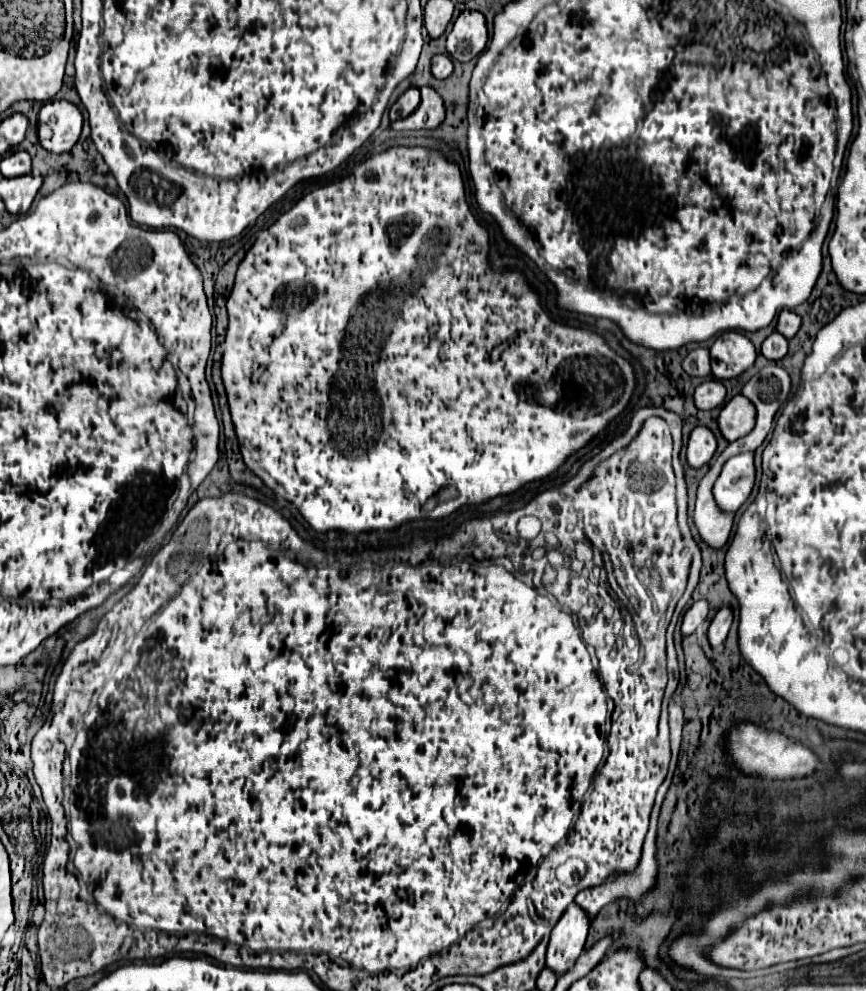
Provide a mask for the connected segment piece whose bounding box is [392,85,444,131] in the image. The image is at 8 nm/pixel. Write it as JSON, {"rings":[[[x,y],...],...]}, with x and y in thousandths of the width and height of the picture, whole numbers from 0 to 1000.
{"rings":[[[485,88],[487,94],[487,102],[483,106],[483,110],[453,124],[453,130],[457,132],[469,132],[469,130],[503,130],[510,122],[513,122],[513,102],[510,98],[499,90],[499,88]]]}

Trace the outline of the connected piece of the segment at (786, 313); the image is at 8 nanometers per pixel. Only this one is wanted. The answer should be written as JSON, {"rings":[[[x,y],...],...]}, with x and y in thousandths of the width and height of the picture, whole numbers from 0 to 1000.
{"rings":[[[905,312],[905,314],[901,316],[901,320],[898,320],[896,334],[898,334],[898,336],[903,336],[908,342],[915,342],[915,340],[921,336],[924,326],[926,326],[926,322],[924,322],[917,314]]]}

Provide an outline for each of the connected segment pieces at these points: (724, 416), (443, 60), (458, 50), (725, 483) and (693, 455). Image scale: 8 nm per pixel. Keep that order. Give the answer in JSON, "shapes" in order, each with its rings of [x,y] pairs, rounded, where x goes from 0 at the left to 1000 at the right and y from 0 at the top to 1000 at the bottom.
{"shapes":[[[[859,399],[845,401],[829,419],[829,431],[841,445],[864,439],[873,429],[873,411]]],[[[503,55],[499,60],[499,76],[503,80],[515,80],[522,74],[522,60],[517,55]]],[[[533,11],[515,39],[515,47],[522,60],[543,62],[552,58],[564,41],[561,17],[554,11]]],[[[864,455],[848,459],[836,469],[824,489],[824,504],[829,506],[829,512],[838,516],[852,516],[866,502],[871,485],[873,485],[871,457]]],[[[811,429],[801,431],[799,437],[797,437],[792,463],[794,463],[794,467],[799,471],[811,471],[811,469],[815,469],[822,463],[827,451],[829,451],[827,441],[824,441],[824,437],[818,431],[811,431]]]]}

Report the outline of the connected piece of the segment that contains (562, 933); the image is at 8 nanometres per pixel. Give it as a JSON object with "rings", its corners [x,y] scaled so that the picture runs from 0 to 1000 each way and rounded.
{"rings":[[[658,911],[637,937],[630,960],[630,976],[642,980],[644,984],[654,982],[654,978],[663,974],[674,958],[681,931],[684,927],[679,925],[679,921],[667,911]]]}

